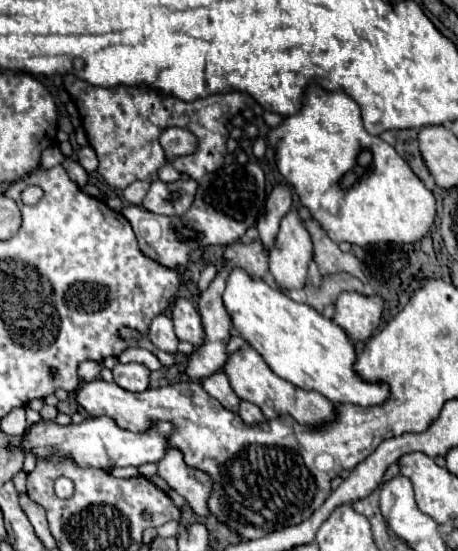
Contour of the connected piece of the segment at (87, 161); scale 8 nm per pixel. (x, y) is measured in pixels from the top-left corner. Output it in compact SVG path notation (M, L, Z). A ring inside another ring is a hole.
M85 146L79 150L79 164L87 170L87 172L95 172L99 162L97 162L97 154L91 146Z

